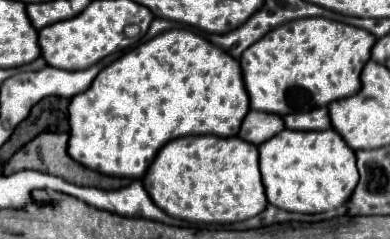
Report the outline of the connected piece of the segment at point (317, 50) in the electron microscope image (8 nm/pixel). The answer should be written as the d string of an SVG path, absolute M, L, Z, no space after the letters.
M324 17L294 19L276 27L240 57L250 107L268 113L276 109L276 115L284 117L354 95L360 89L360 73L374 43L372 33Z

